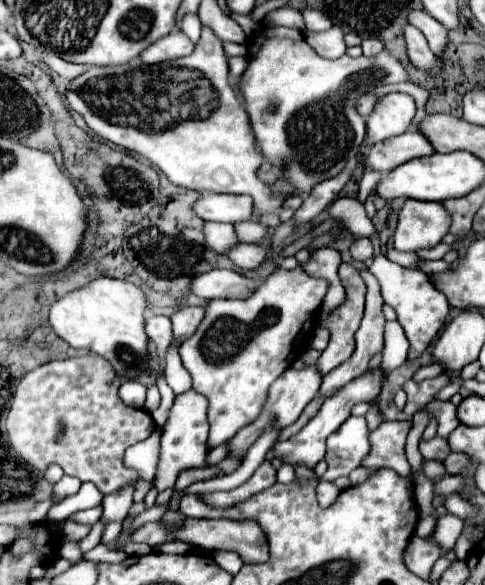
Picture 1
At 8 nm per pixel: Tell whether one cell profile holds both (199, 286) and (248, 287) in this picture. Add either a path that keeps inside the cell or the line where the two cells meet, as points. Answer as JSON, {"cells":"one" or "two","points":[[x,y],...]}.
{"cells":"one","points":[[224,290]]}

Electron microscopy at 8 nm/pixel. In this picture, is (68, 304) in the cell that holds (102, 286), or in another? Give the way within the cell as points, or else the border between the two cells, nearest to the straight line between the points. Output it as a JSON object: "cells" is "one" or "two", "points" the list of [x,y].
{"cells":"one","points":[[87,304]]}

